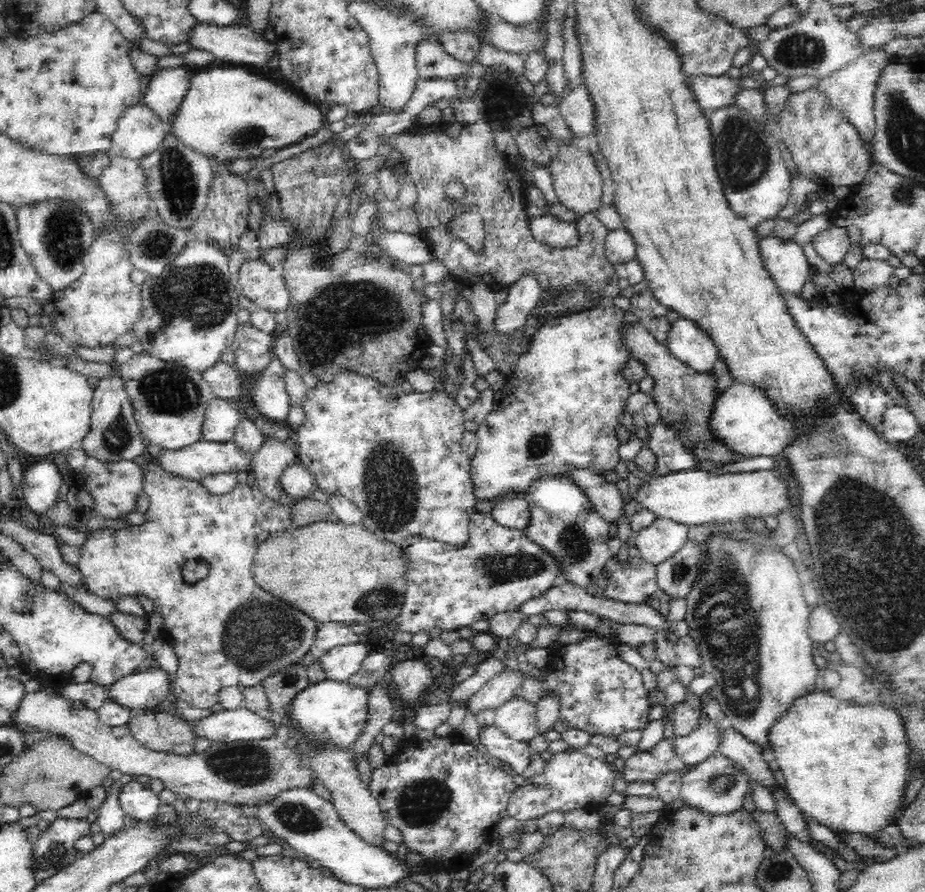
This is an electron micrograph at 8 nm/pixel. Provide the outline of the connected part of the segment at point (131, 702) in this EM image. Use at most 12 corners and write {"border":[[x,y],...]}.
{"border":[[154,661],[107,689],[135,712],[168,698],[170,678]]}

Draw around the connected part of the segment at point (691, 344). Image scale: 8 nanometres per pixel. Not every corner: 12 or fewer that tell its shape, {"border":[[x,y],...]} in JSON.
{"border":[[696,321],[673,322],[665,344],[700,372],[720,357]]}

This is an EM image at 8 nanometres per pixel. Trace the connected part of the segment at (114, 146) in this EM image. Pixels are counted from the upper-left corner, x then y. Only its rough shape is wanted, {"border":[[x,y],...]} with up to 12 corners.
{"border":[[148,105],[127,108],[110,150],[141,160],[157,149],[167,123]]}

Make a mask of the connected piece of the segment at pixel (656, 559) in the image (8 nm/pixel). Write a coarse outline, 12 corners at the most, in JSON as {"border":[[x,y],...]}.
{"border":[[657,518],[635,533],[639,555],[655,567],[680,552],[688,527]]}

